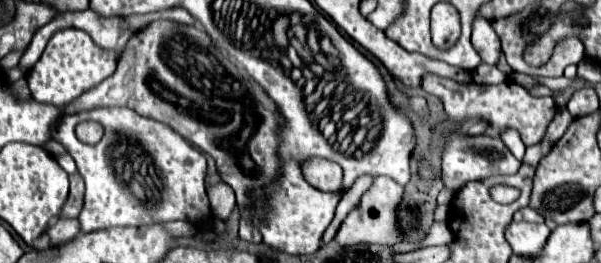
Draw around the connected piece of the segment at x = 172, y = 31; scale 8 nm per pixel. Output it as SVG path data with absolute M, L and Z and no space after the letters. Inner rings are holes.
M153 21L139 29L125 45L115 75L61 107L61 115L95 107L129 107L139 115L163 121L203 153L211 155L221 179L237 195L237 207L241 211L239 237L247 243L261 243L261 233L243 213L251 203L247 197L249 189L267 187L279 171L279 119L261 103L255 103L249 79L239 75L235 63L213 45L201 25Z

